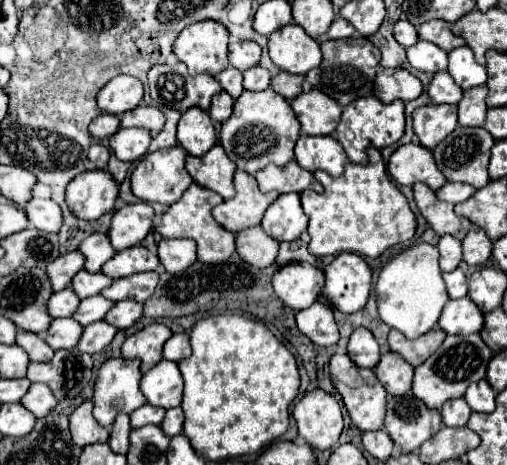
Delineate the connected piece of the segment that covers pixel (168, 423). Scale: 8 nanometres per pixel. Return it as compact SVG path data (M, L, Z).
M171 408L171 410L167 410L167 414L165 414L163 422L161 422L161 430L163 430L169 438L181 434L181 430L183 430L183 418L185 418L185 416L183 416L183 410L181 410L181 408Z

